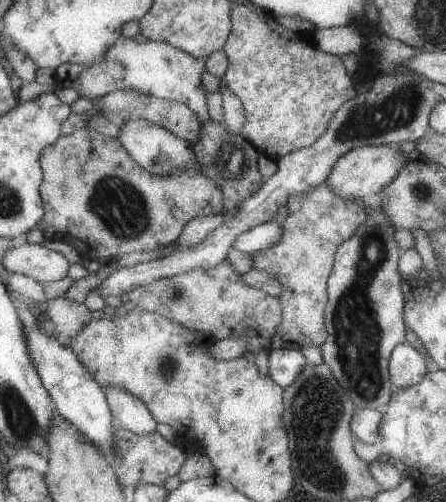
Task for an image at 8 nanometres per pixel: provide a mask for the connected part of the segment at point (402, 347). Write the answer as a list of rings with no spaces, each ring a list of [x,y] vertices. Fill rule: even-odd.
[[[410,342],[398,344],[390,356],[392,389],[416,386],[428,374],[428,358]]]

